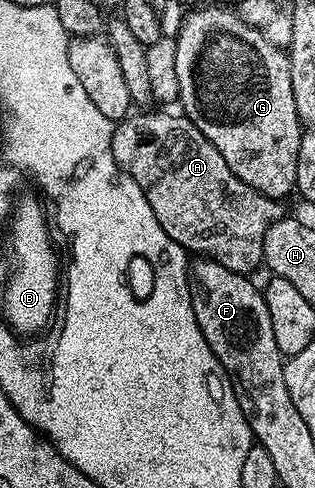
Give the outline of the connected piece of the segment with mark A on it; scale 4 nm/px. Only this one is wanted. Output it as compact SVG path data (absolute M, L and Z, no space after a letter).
M136 113L125 118L123 122L115 123L112 131L112 151L114 152L114 160L120 166L121 171L131 176L134 184L138 184L138 188L142 188L146 200L150 200L150 208L154 208L154 216L158 216L158 224L162 224L162 232L166 232L166 236L170 236L170 240L174 240L189 255L210 257L222 268L228 268L230 272L251 275L252 270L261 269L264 260L266 232L270 228L270 224L274 224L280 218L285 217L285 203L275 198L268 198L262 192L250 188L250 184L238 180L238 176L234 176L234 172L230 172L230 164L226 164L226 160L222 160L222 152L218 152L218 148L214 148L214 144L210 144L210 140L206 140L206 136L202 136L202 132L198 132L198 128L189 118L183 117L179 113L176 113L177 115Z

